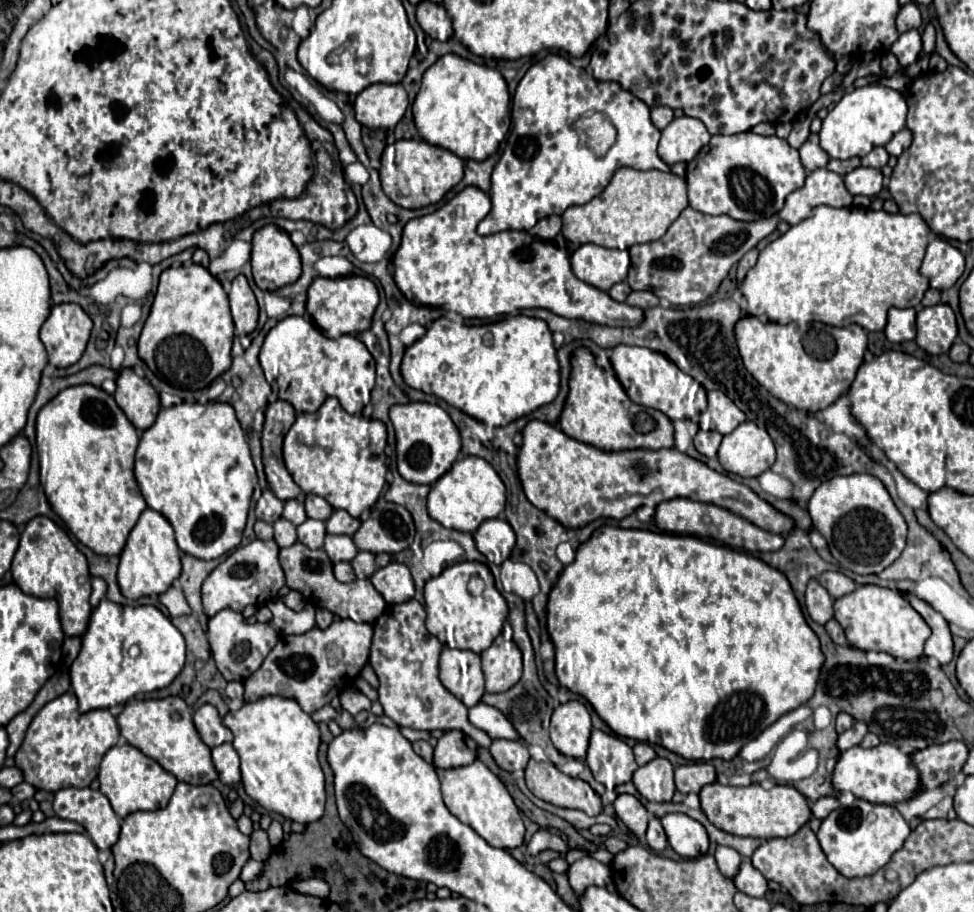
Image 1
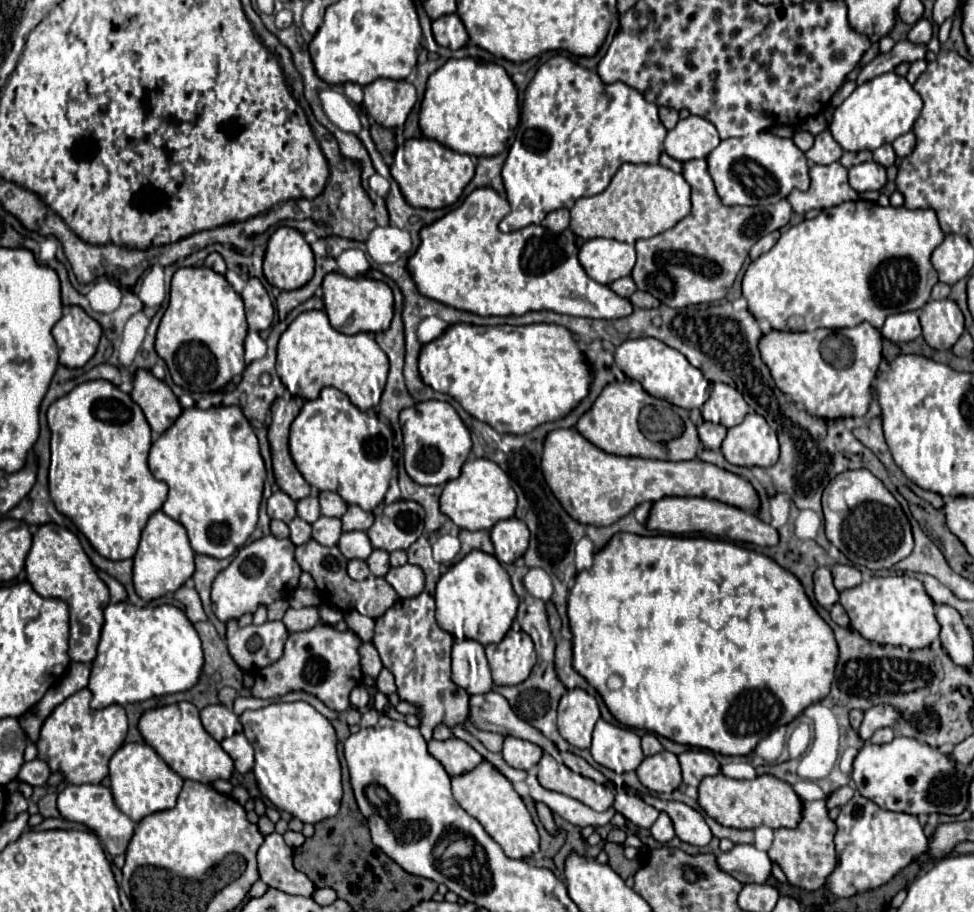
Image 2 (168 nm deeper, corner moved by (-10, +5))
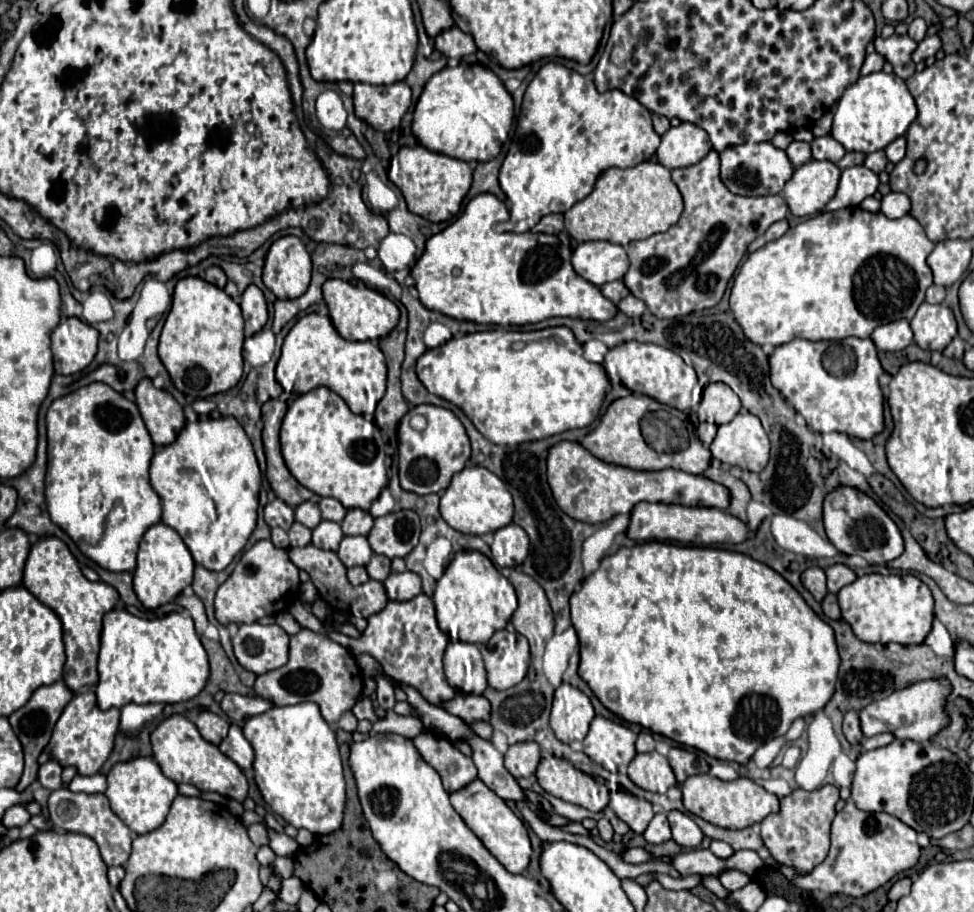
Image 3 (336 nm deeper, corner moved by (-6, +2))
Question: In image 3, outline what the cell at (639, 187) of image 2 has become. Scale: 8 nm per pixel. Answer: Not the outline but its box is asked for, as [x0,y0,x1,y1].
[564,161,682,245]

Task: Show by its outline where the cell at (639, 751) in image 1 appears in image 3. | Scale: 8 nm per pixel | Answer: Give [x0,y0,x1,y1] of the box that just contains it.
[636,733,656,753]

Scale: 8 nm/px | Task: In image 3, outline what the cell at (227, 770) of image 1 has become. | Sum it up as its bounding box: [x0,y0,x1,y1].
[220,725,254,769]

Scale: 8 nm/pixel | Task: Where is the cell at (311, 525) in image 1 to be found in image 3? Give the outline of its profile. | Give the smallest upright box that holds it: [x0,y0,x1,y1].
[312,521,344,551]

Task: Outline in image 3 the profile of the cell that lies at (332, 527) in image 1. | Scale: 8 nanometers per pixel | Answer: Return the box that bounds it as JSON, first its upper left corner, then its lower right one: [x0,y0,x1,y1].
[340,509,372,535]

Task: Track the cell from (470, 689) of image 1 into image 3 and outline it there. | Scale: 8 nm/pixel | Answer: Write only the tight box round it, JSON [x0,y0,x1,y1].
[444,642,488,695]

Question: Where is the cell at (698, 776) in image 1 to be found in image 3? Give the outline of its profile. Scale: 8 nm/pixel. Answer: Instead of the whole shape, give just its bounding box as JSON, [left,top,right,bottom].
[668,747,708,783]

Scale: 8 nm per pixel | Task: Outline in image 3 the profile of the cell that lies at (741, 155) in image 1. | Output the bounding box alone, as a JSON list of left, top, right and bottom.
[720,143,794,195]

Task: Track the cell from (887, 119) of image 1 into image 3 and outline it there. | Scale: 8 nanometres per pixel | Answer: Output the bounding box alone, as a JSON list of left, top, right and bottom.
[830,71,916,153]

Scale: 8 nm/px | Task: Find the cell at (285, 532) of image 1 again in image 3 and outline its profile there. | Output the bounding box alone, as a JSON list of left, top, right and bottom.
[288,523,312,547]

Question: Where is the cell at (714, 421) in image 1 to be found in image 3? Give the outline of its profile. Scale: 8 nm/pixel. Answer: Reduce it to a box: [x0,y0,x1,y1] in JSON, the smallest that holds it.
[697,383,740,425]

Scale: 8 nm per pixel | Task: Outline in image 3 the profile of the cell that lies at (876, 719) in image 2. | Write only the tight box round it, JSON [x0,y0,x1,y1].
[860,679,952,741]

